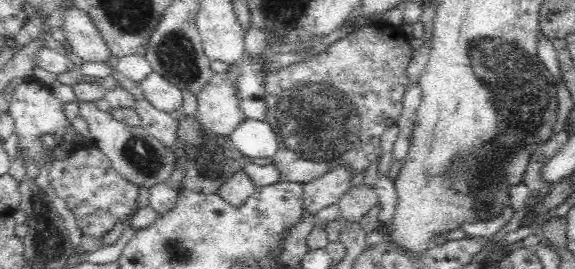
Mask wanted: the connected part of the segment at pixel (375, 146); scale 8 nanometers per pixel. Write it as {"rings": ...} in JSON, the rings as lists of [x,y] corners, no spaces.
{"rings":[[[376,22],[354,31],[352,36],[345,36],[345,38],[336,40],[324,51],[317,53],[315,56],[310,56],[307,60],[291,63],[286,67],[280,67],[273,72],[269,72],[267,78],[265,78],[265,105],[267,105],[265,121],[271,124],[273,130],[279,136],[278,151],[273,158],[274,165],[279,169],[279,181],[289,181],[304,185],[323,176],[328,170],[339,165],[347,167],[351,171],[351,176],[354,176],[363,170],[366,171],[366,168],[369,168],[373,160],[379,159],[381,153],[381,135],[388,126],[396,124],[402,111],[403,97],[410,84],[407,76],[407,67],[409,66],[411,56],[413,56],[413,50],[410,40],[406,38],[406,34],[401,26],[393,26],[387,22]]]}

